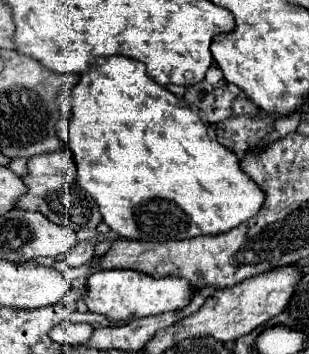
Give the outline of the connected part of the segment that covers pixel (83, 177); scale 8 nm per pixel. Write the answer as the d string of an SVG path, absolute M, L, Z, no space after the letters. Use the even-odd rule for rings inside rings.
M124 56L98 60L96 66L80 76L74 88L60 96L58 106L64 100L70 112L68 120L58 122L58 132L62 140L64 132L68 132L68 146L78 164L76 182L98 202L104 222L118 236L146 242L186 240L202 234L216 236L256 216L262 208L266 196L240 168L238 156L218 144L209 124L200 118L200 112L190 110L184 100L156 84L146 74L142 62Z

